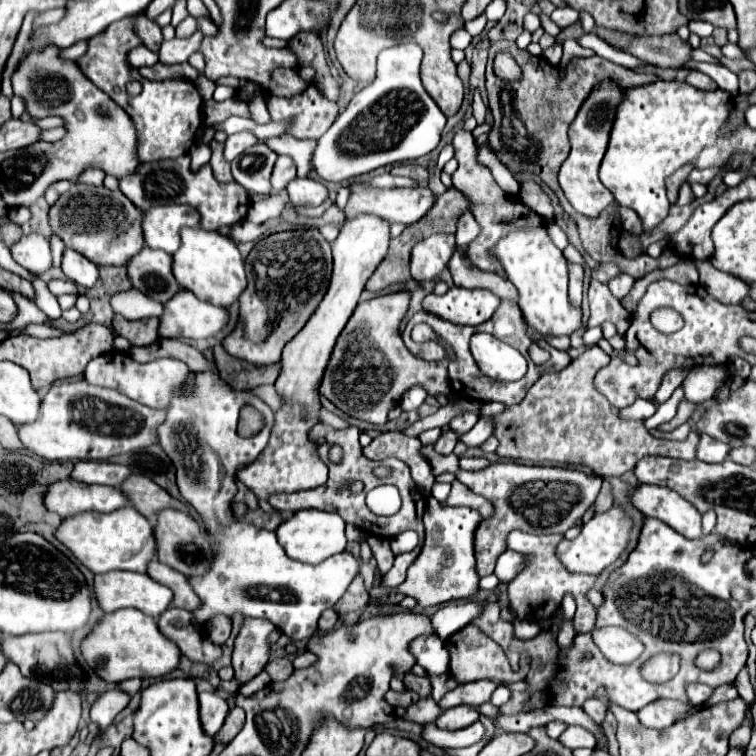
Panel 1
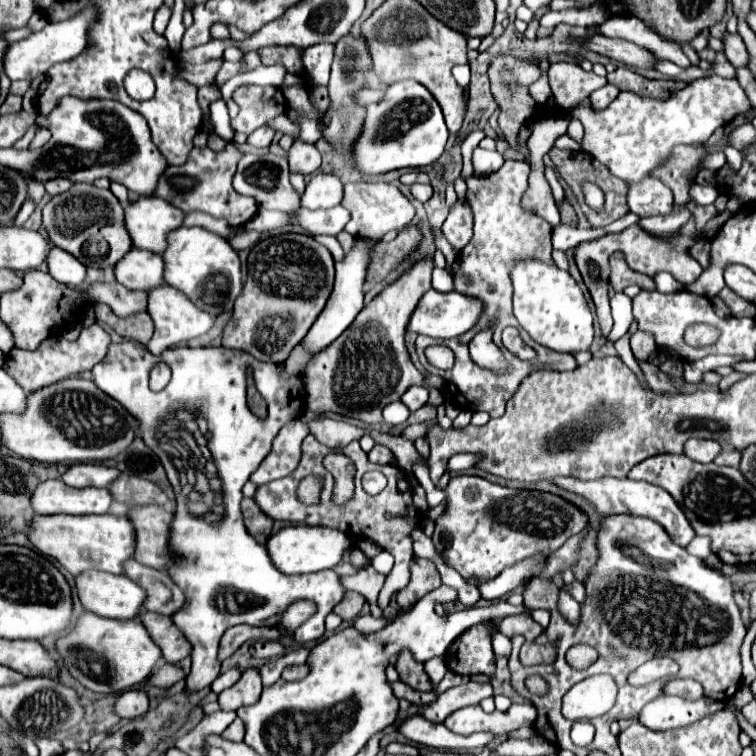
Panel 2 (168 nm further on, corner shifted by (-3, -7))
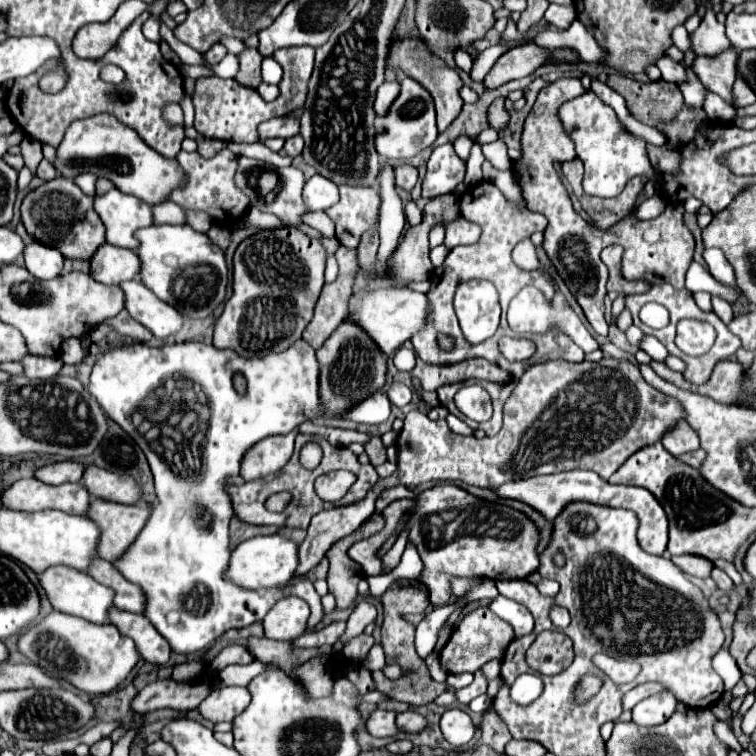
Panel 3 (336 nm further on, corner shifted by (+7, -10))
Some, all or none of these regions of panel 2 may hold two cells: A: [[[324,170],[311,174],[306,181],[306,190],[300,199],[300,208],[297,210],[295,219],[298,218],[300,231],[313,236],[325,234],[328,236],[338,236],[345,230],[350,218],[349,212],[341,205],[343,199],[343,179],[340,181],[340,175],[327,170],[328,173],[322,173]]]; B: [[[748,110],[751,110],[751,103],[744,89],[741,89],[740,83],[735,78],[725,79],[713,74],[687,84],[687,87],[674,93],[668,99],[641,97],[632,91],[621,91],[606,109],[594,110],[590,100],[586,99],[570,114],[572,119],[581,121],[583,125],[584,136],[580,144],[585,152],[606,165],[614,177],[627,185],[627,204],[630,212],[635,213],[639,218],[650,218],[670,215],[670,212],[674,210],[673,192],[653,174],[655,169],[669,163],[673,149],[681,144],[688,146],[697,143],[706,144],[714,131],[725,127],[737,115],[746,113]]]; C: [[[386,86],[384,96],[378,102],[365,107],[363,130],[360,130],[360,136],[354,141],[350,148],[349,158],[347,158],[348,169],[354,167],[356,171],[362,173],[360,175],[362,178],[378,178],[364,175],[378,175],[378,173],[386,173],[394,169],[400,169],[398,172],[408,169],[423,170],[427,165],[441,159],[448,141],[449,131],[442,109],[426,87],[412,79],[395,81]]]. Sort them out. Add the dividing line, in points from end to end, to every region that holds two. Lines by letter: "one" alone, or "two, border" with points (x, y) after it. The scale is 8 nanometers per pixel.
A: two, border (340, 204), (324, 209), (308, 209), (300, 206)
B: one
C: one

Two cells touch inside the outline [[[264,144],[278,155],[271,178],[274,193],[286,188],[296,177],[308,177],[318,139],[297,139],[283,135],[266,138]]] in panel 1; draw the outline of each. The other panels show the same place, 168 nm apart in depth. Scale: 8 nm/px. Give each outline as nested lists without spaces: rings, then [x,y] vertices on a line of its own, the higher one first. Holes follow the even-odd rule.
[[[290,135],[266,138],[264,144],[277,155],[287,155],[297,165],[297,177],[308,177],[318,139],[297,139]]]
[[[278,155],[272,172],[272,188],[274,193],[286,188],[289,182],[297,177],[297,165],[287,155]]]

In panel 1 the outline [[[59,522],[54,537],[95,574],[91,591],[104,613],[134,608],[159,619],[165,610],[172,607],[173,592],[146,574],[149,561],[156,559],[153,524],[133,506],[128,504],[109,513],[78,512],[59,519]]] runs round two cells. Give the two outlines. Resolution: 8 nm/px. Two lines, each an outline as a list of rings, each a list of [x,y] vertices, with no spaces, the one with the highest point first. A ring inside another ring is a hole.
[[[130,504],[109,513],[78,512],[59,522],[54,537],[95,575],[112,570],[147,573],[149,561],[156,559],[153,524]]]
[[[112,570],[94,576],[91,591],[104,613],[115,612],[123,608],[134,608],[143,614],[159,619],[165,610],[172,607],[173,592],[149,578],[146,573]]]

